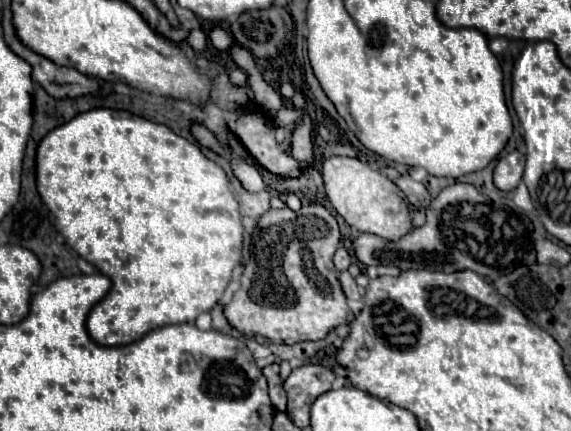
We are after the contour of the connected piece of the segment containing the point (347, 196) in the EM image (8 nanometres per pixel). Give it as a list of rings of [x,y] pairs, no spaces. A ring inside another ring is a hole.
[[[330,156],[322,164],[322,178],[324,178],[326,198],[352,230],[370,232],[390,242],[400,240],[412,230],[414,206],[408,202],[404,192],[386,176],[378,174],[358,158]]]

